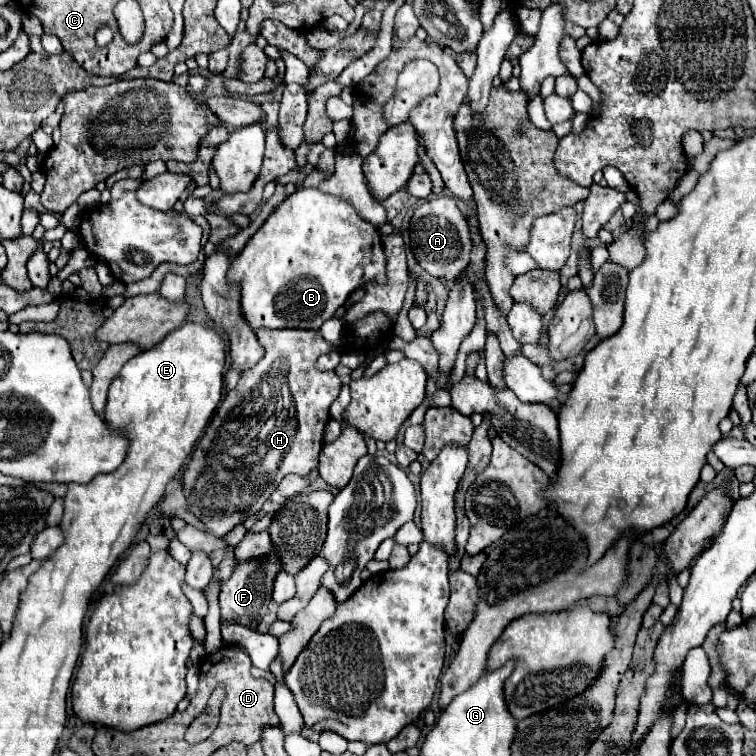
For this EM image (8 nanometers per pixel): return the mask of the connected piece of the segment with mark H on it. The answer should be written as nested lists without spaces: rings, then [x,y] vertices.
[[[256,330],[256,338],[258,342],[264,346],[266,354],[264,358],[256,364],[256,368],[252,368],[250,372],[244,372],[238,380],[238,386],[226,394],[224,398],[224,404],[220,404],[220,408],[216,410],[214,418],[210,420],[202,440],[198,442],[196,450],[192,452],[192,458],[186,466],[186,472],[184,472],[184,494],[186,494],[186,510],[190,514],[194,514],[198,520],[204,522],[204,526],[208,528],[208,532],[212,532],[214,536],[226,536],[236,524],[242,524],[248,516],[252,514],[258,514],[262,504],[270,498],[270,494],[278,488],[280,480],[286,476],[286,474],[298,474],[298,476],[308,476],[314,468],[318,468],[318,454],[322,450],[322,434],[324,434],[324,426],[328,424],[330,420],[330,404],[332,400],[338,398],[338,392],[340,392],[340,380],[336,376],[336,372],[320,372],[316,368],[316,358],[320,354],[326,354],[326,352],[332,352],[334,348],[322,338],[320,330]]]

